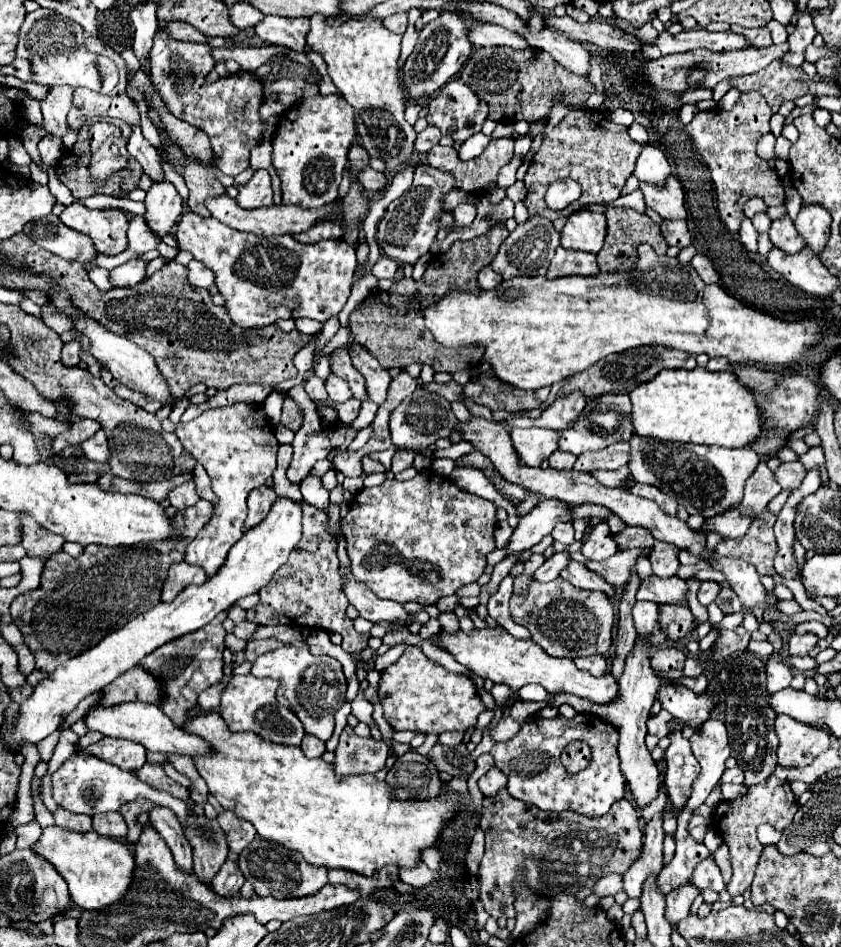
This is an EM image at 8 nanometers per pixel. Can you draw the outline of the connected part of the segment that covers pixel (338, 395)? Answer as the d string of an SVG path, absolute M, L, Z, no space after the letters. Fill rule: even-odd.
M337 375L327 379L325 389L327 389L327 393L329 393L329 399L335 401L335 403L343 403L343 401L353 399L353 393L351 393L351 389L347 387L347 381L343 381L343 379L337 377Z

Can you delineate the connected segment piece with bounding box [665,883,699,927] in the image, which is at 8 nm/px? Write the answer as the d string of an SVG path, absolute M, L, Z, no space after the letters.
M691 883L687 885L681 885L679 889L671 891L667 895L667 911L665 911L665 917L667 921L675 927L681 919L685 919L689 915L689 907L693 903L693 899L699 895L699 889Z

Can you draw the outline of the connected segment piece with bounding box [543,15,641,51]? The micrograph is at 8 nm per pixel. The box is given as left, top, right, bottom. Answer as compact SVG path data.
M545 15L543 17L545 27L551 31L561 31L563 35L575 39L575 41L585 41L591 43L593 49L597 51L639 51L641 43L633 35L625 33L623 29L615 27L615 23L607 23L603 19L593 19L587 23L579 23L573 17L555 17L555 15Z

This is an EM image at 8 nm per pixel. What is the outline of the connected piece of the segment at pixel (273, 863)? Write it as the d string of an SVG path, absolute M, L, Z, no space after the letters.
M255 837L255 841L247 849L243 849L243 853L239 855L239 869L245 875L245 879L255 887L255 893L261 897L263 895L271 895L277 899L305 897L317 893L327 883L325 867L315 867L307 863L301 853L289 851L283 845L261 837Z

